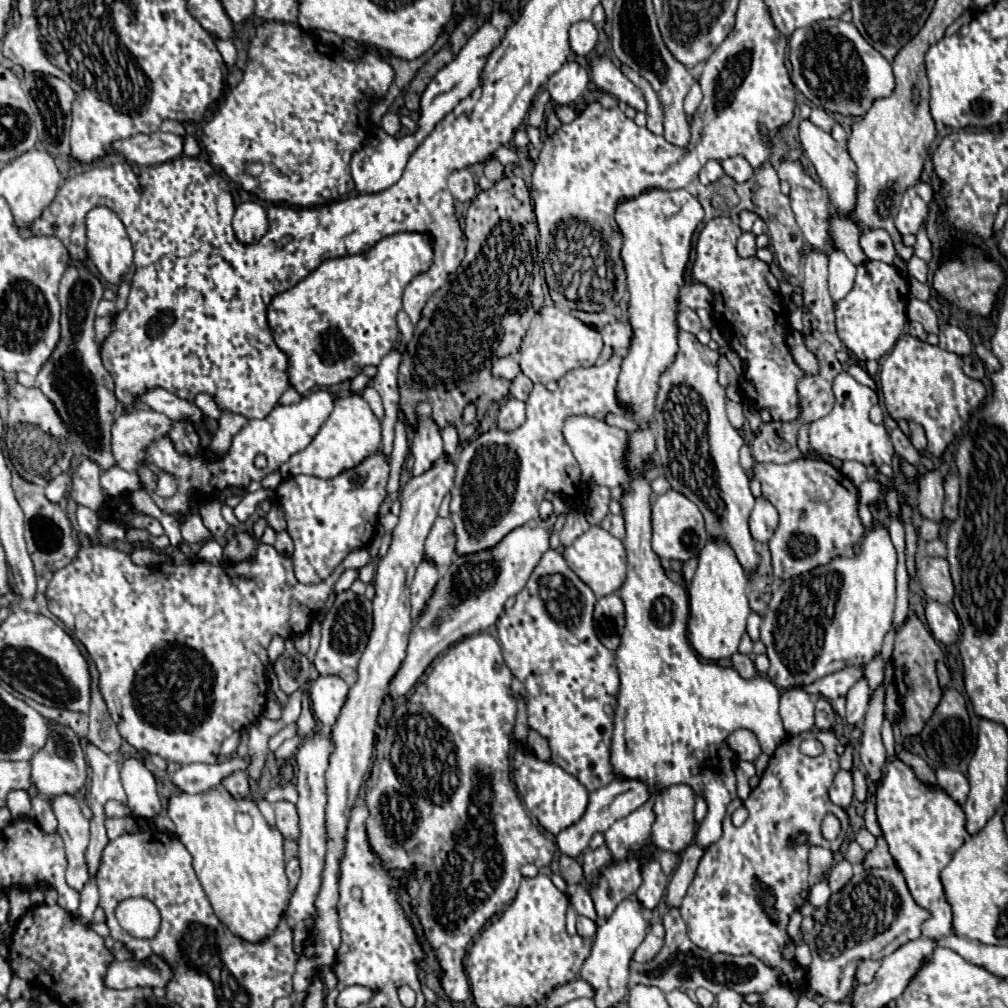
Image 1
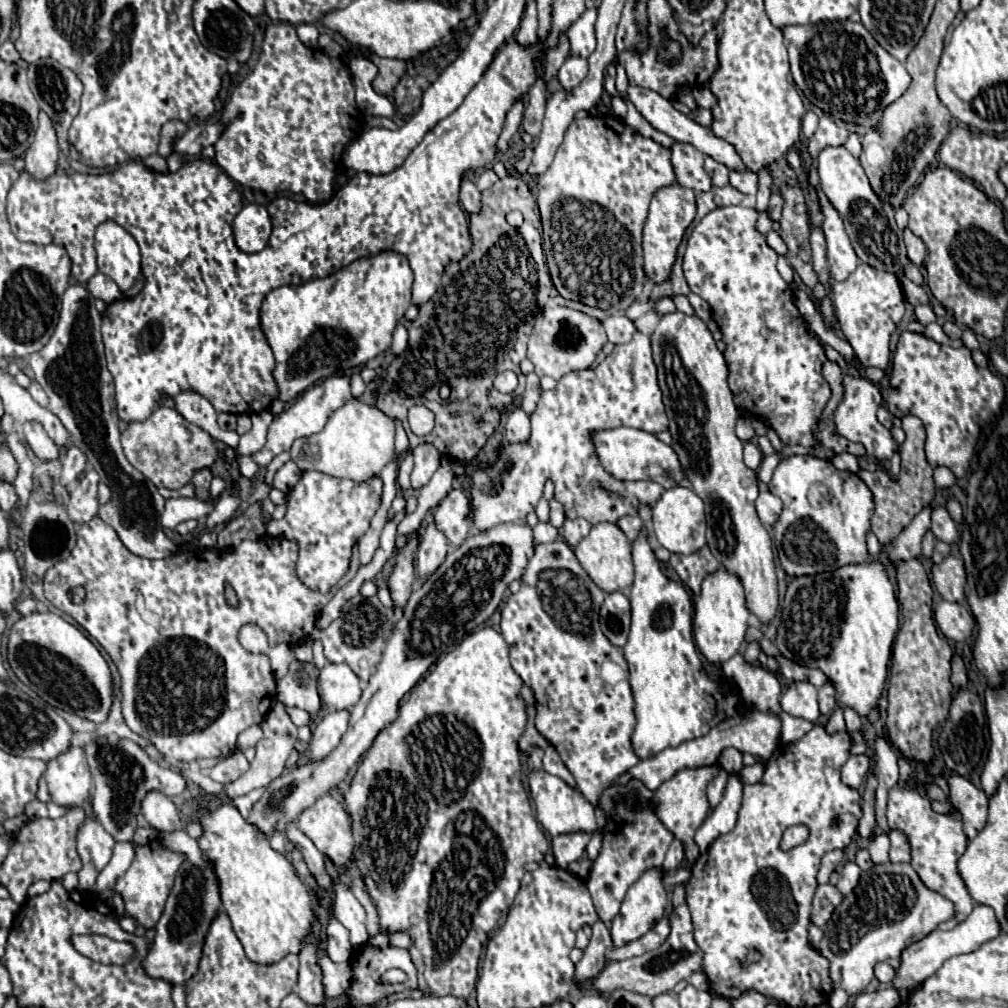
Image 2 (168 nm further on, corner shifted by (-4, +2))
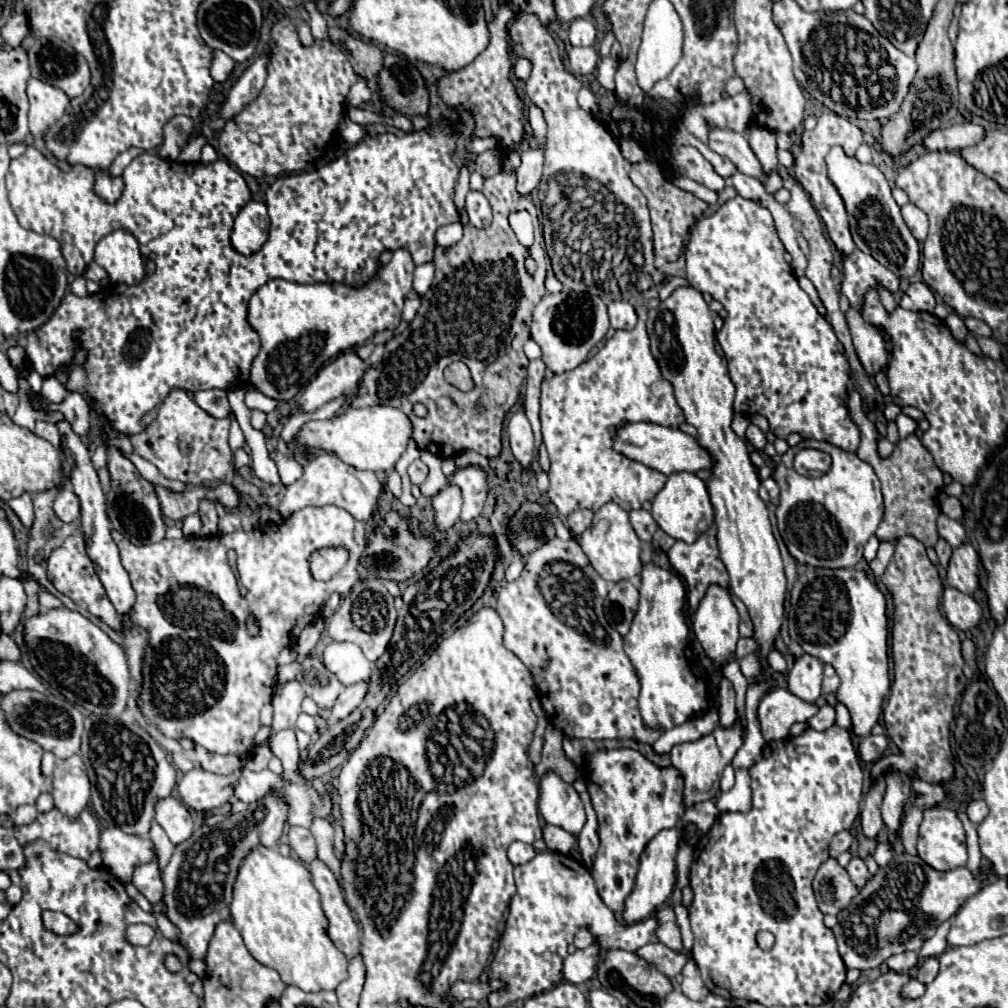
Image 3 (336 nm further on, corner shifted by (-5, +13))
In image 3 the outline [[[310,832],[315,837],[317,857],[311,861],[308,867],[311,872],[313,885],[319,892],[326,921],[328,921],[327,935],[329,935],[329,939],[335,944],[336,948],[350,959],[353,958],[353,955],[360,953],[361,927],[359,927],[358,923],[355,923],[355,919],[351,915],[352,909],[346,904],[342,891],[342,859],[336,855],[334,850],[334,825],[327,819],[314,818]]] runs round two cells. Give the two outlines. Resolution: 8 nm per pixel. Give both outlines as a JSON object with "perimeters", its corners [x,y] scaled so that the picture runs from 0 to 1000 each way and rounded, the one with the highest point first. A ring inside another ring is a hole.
{"perimeters":[[[[312,812],[308,822],[309,828],[313,830],[314,850],[322,855],[333,869],[335,876],[339,877],[338,867],[339,852],[333,848],[331,843],[331,818],[324,813]]],[[[313,850],[306,860],[325,914],[324,928],[339,946],[345,951],[350,950],[350,947],[357,945],[358,920],[352,916],[349,902],[343,897],[339,878],[316,850]]]]}

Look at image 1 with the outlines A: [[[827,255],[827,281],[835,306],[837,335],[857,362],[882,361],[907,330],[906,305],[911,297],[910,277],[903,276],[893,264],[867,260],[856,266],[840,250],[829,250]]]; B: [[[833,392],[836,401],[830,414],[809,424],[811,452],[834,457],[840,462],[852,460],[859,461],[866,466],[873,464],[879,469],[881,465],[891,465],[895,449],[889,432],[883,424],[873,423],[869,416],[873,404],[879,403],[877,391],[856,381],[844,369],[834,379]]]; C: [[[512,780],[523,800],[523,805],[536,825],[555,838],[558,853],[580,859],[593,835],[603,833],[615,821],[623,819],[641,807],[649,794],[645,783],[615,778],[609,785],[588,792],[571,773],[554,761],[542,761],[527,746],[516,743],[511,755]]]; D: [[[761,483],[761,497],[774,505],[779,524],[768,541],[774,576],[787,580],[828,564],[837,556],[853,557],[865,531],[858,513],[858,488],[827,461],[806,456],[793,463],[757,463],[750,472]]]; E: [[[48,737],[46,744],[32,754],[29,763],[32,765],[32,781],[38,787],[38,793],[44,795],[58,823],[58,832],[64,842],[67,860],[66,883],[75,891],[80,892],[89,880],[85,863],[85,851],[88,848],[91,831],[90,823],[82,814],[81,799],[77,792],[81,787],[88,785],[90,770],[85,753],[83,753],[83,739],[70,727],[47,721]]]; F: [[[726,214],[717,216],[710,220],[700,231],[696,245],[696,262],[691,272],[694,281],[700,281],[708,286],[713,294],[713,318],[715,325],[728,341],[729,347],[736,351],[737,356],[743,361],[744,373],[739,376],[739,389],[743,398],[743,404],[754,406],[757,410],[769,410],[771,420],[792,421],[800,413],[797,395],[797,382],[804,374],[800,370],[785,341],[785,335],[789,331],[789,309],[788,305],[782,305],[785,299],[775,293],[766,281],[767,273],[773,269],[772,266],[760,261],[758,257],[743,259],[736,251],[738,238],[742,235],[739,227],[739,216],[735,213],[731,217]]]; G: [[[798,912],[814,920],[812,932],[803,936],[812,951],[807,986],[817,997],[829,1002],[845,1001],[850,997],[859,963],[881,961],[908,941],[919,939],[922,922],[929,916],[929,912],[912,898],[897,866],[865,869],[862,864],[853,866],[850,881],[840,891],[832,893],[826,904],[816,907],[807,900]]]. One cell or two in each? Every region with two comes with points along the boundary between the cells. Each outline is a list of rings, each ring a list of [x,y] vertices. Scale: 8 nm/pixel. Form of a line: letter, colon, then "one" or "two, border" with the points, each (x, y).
A: two, border (857, 266), (853, 287), (834, 305)
B: one
C: two, border (589, 792), (585, 810), (580, 818), (561, 830), (554, 837)
D: one
E: two, border (76, 795), (74, 793), (62, 793), (44, 797)
F: one
G: one

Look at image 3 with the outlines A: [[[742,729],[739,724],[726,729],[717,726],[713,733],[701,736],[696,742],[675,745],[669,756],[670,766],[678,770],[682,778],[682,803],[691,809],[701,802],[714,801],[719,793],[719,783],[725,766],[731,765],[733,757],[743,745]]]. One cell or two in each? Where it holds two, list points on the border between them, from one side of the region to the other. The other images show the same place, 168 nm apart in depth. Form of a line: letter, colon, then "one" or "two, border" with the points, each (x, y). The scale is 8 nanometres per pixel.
A: one

